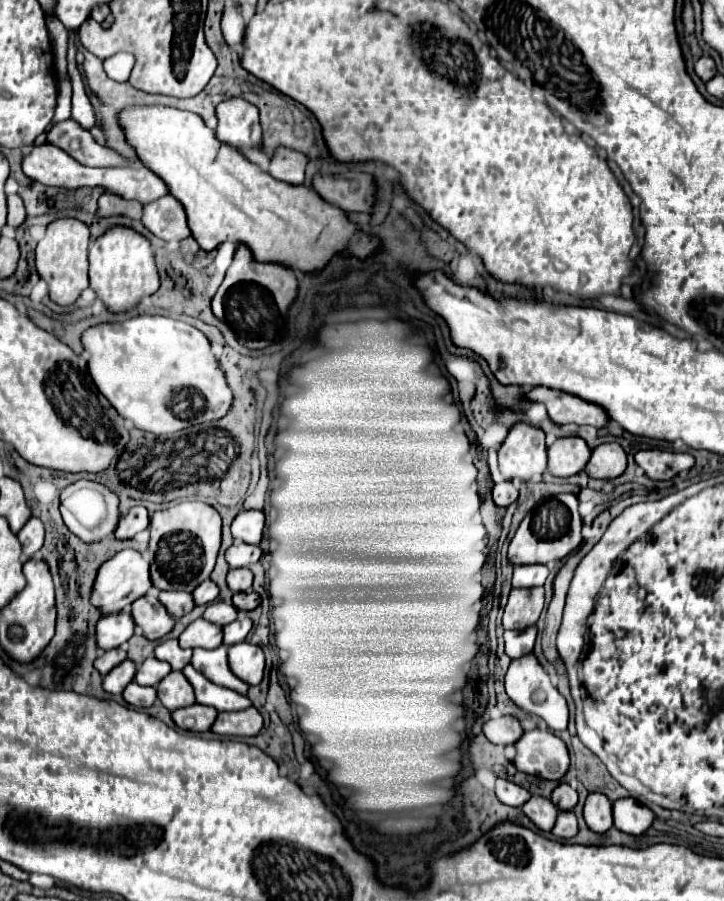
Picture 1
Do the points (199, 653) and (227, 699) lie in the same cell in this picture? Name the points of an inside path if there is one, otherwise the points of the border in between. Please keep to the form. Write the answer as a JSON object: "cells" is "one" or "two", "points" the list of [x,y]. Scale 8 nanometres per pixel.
{"cells":"two","points":[[191,664],[198,672],[201,672],[206,678],[214,682],[214,684],[235,690],[238,694],[246,695]]}

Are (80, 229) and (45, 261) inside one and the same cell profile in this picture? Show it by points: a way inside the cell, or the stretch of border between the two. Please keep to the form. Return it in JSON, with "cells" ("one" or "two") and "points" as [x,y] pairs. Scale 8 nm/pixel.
{"cells":"one","points":[[58,240]]}

